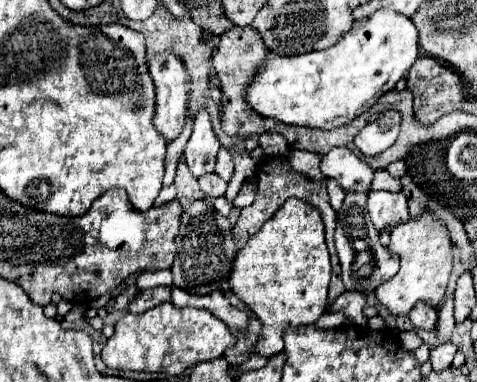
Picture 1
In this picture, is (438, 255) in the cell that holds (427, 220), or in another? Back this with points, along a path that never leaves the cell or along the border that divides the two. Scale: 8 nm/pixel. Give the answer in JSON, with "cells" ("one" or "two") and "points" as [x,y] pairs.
{"cells":"one","points":[[437,255]]}

